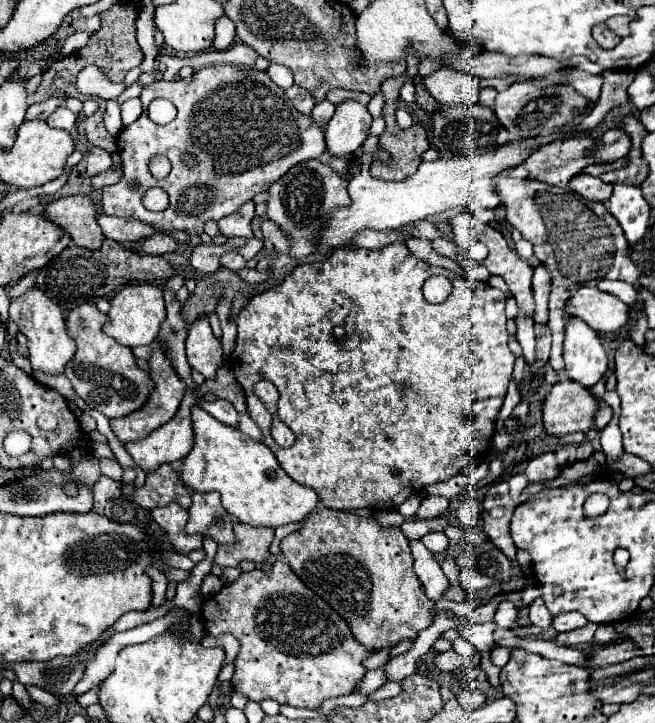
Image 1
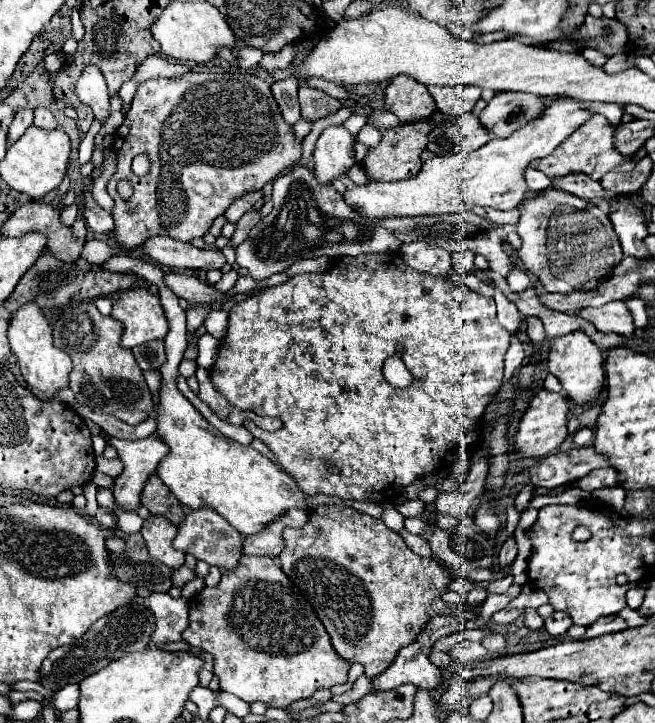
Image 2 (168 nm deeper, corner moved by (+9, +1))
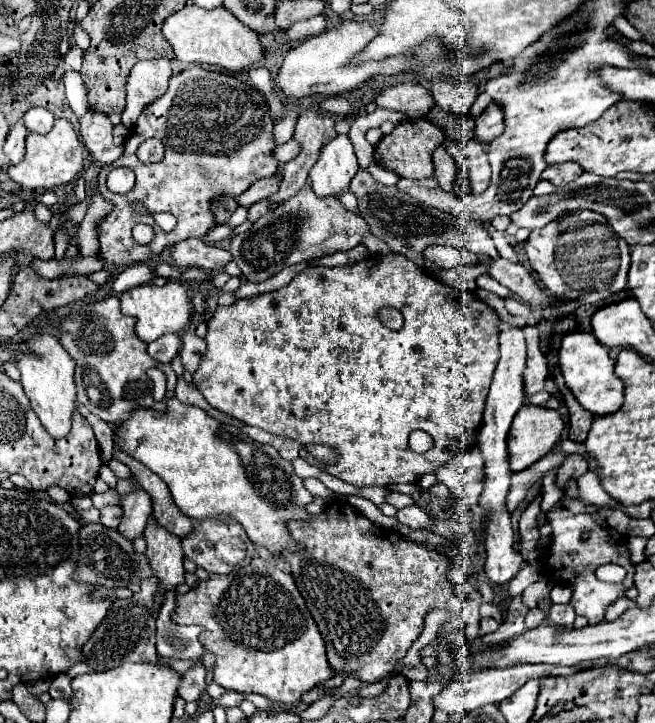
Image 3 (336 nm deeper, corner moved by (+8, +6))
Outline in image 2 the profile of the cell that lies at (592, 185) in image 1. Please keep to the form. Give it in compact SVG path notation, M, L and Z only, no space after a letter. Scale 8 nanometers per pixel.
M571 173L571 175L565 175L565 177L557 177L557 179L553 179L553 187L561 189L565 193L577 195L585 201L597 199L597 195L601 195L601 191L605 191L599 181L593 181L593 179L589 179L587 175L581 175L581 173Z

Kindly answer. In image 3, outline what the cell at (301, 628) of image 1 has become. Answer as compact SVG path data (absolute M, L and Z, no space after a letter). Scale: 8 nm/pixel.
M254 558L248 566L238 568L232 574L226 576L210 574L208 580L198 582L194 588L190 588L188 594L176 596L172 622L198 624L204 628L200 634L200 644L212 654L216 654L212 680L226 690L242 694L254 692L276 702L294 704L304 692L312 690L318 682L330 680L334 676L326 660L326 650L320 630L312 620L292 576L282 572L274 562Z

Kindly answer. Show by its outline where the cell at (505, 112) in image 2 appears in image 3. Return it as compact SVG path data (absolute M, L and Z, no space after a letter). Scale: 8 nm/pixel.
M492 102L476 120L474 138L480 144L490 144L494 138L502 136L502 132L504 132L504 112L496 102Z

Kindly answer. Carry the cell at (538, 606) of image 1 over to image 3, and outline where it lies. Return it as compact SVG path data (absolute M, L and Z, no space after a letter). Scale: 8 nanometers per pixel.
M532 608L532 610L526 614L526 628L536 628L536 626L540 626L540 624L544 622L544 618L546 618L544 610Z

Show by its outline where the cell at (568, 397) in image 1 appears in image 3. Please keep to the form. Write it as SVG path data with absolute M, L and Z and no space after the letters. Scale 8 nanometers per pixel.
M522 406L518 410L512 428L508 450L510 450L510 468L522 472L530 464L546 456L558 442L564 430L564 422L556 410L542 406Z

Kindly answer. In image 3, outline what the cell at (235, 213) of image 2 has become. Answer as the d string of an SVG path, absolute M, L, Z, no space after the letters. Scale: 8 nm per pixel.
M274 174L266 180L258 180L242 196L238 196L238 204L240 206L252 206L254 202L260 202L262 198L268 198L268 196L276 194L278 186L280 186L280 176L278 174Z

